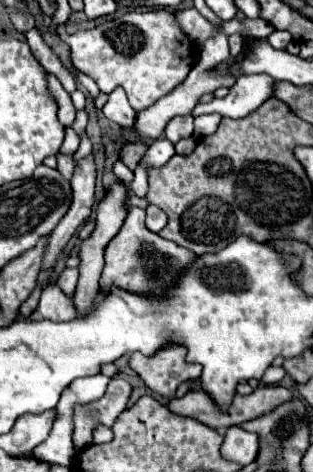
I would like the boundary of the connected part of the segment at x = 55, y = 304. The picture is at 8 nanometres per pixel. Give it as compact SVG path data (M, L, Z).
M48 286L42 290L36 312L32 312L30 320L52 320L52 322L68 322L76 318L76 308L70 298L66 298L58 286Z

